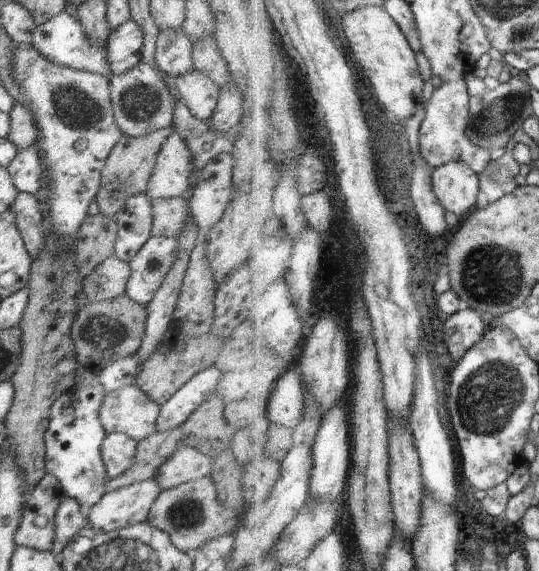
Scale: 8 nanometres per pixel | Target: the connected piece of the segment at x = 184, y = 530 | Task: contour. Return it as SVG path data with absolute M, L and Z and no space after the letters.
M206 476L160 492L149 510L147 521L152 528L167 534L178 550L187 553L200 548L206 541L234 533L240 517L240 512L218 502L215 484L211 477Z

